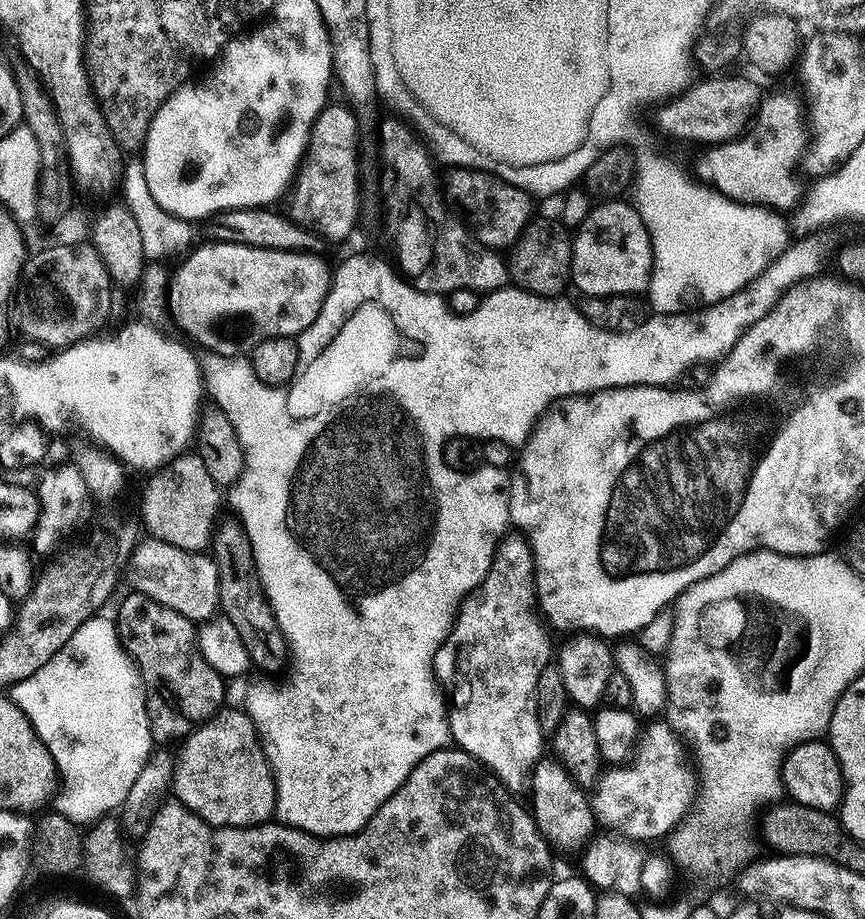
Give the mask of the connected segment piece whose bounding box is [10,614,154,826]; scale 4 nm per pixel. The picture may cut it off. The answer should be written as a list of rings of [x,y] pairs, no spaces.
[[[98,614],[87,619],[44,666],[38,668],[37,672],[28,676],[28,678],[14,684],[10,690],[10,699],[19,706],[19,709],[26,714],[28,720],[35,727],[35,732],[55,759],[57,771],[63,780],[58,796],[59,799],[54,804],[55,811],[62,813],[64,817],[74,821],[78,826],[93,824],[97,820],[117,811],[123,805],[126,794],[130,792],[130,787],[133,786],[135,779],[141,774],[142,767],[144,767],[145,762],[148,761],[154,750],[152,728],[149,726],[149,716],[145,704],[145,686],[142,682],[141,672],[135,660],[132,659],[132,656],[129,655],[120,641],[117,623],[113,619],[110,621],[102,616],[104,615]]]

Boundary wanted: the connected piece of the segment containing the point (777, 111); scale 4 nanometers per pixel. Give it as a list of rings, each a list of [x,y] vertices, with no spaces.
[[[772,96],[769,100],[767,97],[743,136],[707,151],[704,178],[716,191],[739,204],[791,210],[802,196],[802,187],[796,182],[792,170],[801,161],[805,147],[804,120],[795,100],[790,96]]]

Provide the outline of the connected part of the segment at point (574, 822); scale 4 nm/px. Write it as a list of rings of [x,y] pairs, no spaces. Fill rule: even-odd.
[[[555,758],[537,760],[530,773],[530,792],[532,788],[532,804],[530,811],[540,827],[544,839],[553,849],[561,848],[564,852],[572,852],[593,839],[598,828],[598,821],[592,814],[592,806],[585,789],[570,778],[570,774]],[[593,831],[593,832],[592,832]]]

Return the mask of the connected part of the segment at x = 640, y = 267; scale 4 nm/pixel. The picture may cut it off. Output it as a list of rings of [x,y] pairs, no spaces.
[[[620,198],[605,199],[592,206],[571,237],[570,280],[584,296],[636,296],[648,291],[652,277],[650,234],[635,206],[623,202]]]

